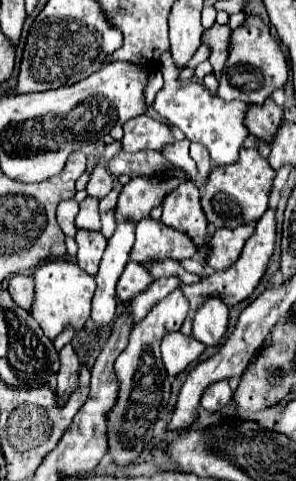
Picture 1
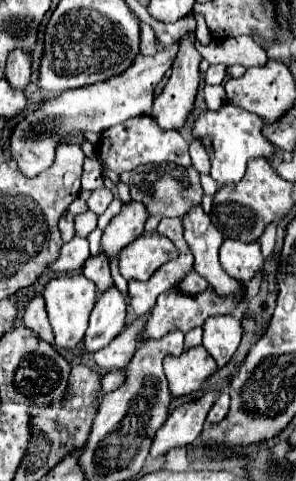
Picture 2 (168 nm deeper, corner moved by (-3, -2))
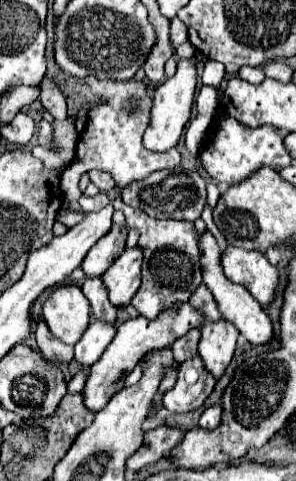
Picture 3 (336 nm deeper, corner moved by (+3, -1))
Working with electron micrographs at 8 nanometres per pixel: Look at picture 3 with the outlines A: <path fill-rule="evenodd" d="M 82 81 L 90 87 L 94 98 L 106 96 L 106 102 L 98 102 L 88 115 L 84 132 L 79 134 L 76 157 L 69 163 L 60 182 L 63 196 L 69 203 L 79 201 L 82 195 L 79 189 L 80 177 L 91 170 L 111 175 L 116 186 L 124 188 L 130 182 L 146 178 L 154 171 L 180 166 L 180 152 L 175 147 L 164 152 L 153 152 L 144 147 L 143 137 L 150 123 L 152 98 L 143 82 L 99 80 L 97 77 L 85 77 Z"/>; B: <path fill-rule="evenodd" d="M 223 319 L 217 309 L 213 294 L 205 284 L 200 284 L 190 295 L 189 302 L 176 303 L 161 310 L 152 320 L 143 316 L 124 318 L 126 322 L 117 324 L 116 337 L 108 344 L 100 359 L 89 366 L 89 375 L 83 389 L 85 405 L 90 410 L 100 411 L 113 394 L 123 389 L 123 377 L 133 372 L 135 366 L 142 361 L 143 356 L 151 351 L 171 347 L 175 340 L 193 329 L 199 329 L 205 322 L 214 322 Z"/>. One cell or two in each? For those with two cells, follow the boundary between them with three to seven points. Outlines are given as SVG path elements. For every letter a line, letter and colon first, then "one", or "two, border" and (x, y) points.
A: one
B: two, border (188, 302), (203, 313), (205, 321)

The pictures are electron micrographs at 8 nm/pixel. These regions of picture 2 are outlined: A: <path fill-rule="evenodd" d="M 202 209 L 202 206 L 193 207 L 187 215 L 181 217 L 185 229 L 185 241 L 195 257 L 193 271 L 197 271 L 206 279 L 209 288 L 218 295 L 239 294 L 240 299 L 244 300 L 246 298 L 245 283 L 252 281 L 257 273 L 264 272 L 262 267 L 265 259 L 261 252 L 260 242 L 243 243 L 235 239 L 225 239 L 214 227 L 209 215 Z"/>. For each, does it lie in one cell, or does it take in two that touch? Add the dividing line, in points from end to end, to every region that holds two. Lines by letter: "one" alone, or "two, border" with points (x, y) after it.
A: two, border (225, 239), (221, 243), (219, 250), (221, 268), (228, 275), (244, 283)

